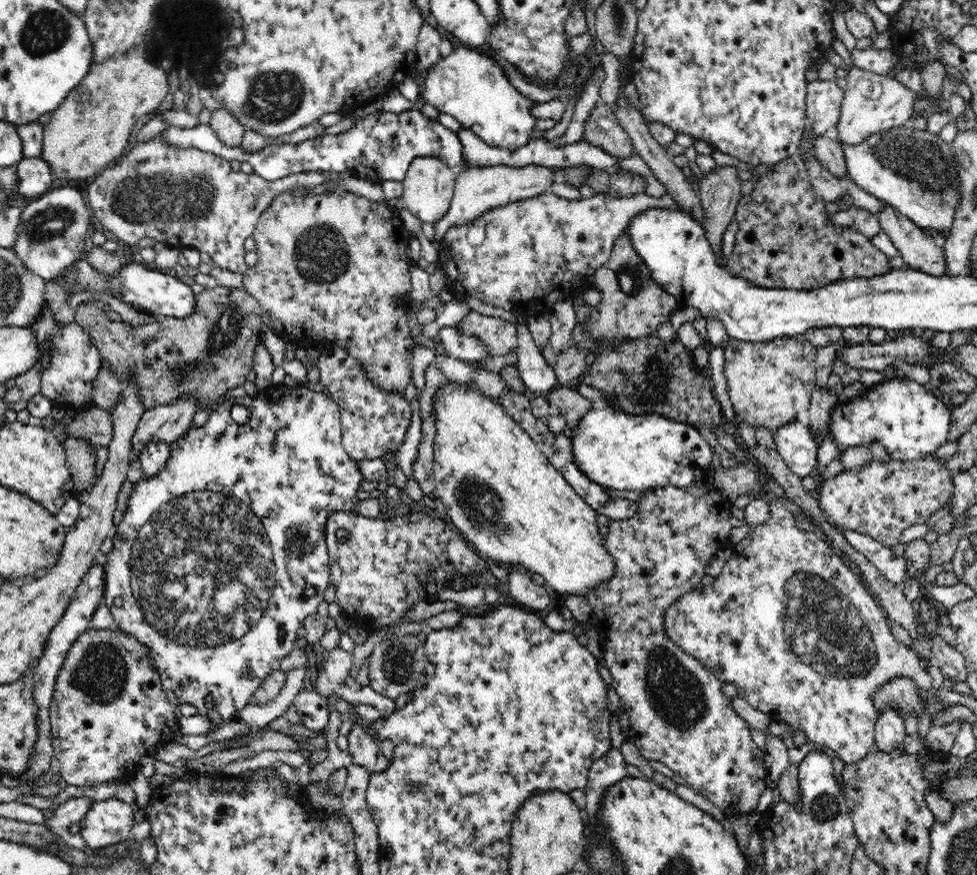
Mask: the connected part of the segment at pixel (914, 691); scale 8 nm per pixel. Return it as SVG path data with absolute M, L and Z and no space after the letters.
M897 676L875 690L873 696L875 709L877 712L884 712L891 704L904 719L912 712L918 717L922 712L927 712L931 720L936 718L936 712L948 710L948 705L944 702L935 697L922 699L918 692L920 692L920 687L914 679Z

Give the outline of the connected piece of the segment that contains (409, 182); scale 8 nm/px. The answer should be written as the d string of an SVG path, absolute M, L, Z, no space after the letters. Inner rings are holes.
M430 156L414 158L408 167L406 176L401 180L403 197L408 210L422 222L430 222L430 224L444 218L452 202L456 176L457 171L448 167L439 158Z

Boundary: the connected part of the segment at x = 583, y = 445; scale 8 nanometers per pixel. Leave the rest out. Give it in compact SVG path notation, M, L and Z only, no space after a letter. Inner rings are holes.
M597 405L589 410L572 429L572 455L580 471L593 483L614 490L646 492L658 486L690 486L710 469L713 448L692 425L662 415L634 416L612 407Z

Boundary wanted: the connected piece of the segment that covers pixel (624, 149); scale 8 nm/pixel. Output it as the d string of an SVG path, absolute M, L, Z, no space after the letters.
M604 102L594 106L584 122L583 140L600 147L604 152L620 158L630 158L635 153L632 139L619 123L618 117Z

